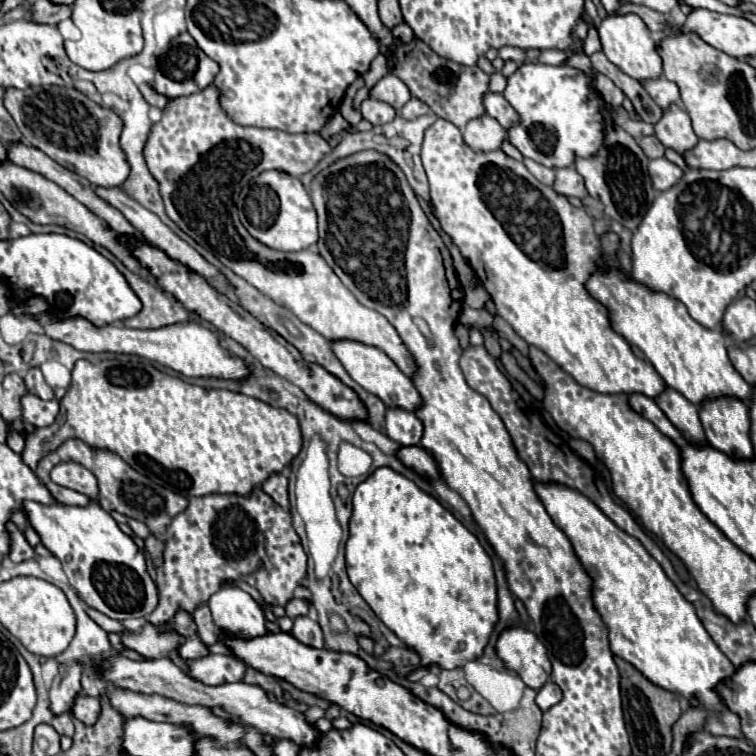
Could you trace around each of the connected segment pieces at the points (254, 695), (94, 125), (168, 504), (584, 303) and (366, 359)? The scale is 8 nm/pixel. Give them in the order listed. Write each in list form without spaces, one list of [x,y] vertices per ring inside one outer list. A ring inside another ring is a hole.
[[[110,657],[102,661],[104,677],[108,683],[122,687],[122,689],[132,689],[138,693],[158,693],[164,697],[170,697],[180,703],[188,705],[202,705],[202,707],[222,707],[226,713],[240,717],[244,723],[256,727],[260,733],[268,733],[274,739],[292,739],[294,743],[308,745],[312,747],[320,735],[318,729],[314,729],[310,723],[306,723],[304,715],[290,709],[284,703],[270,701],[266,691],[260,689],[258,685],[250,685],[244,681],[236,681],[232,685],[200,685],[200,681],[192,681],[188,673],[184,673],[180,667],[176,667],[168,657],[154,659],[154,661],[132,661],[128,657]]]
[[[28,87],[6,89],[4,107],[16,121],[22,137],[32,147],[44,151],[62,167],[86,177],[92,185],[120,187],[130,173],[130,165],[118,145],[122,121],[110,109],[98,107],[76,89],[66,87]]]
[[[74,439],[70,443],[64,443],[60,447],[58,455],[64,455],[64,457],[88,467],[98,477],[102,509],[118,511],[118,513],[124,513],[126,517],[146,523],[154,537],[160,537],[166,531],[166,527],[170,525],[172,517],[176,517],[178,513],[182,513],[188,507],[188,501],[182,495],[176,495],[166,487],[154,485],[146,475],[134,471],[124,459],[116,457],[116,453],[112,453],[108,449],[92,449],[84,441]]]
[[[438,119],[426,129],[422,163],[430,181],[436,219],[460,249],[462,257],[476,273],[476,279],[488,291],[498,315],[508,321],[528,345],[542,349],[580,385],[592,391],[644,393],[654,399],[666,389],[656,369],[648,361],[638,359],[628,341],[612,329],[606,307],[594,301],[584,289],[588,275],[598,269],[602,251],[594,231],[594,221],[582,207],[572,207],[566,197],[560,197],[552,187],[536,181],[520,161],[504,155],[502,149],[492,153],[472,151],[472,147],[462,139],[460,129],[446,119]],[[486,165],[488,177],[480,177]]]
[[[330,341],[332,345],[332,351],[334,355],[342,361],[344,369],[348,371],[348,375],[360,385],[364,387],[366,391],[378,395],[388,407],[402,407],[402,409],[408,409],[408,411],[416,411],[422,401],[420,401],[420,393],[416,391],[416,387],[412,385],[410,377],[404,375],[396,363],[378,347],[372,347],[372,345],[364,345],[364,343],[358,343],[358,341]]]

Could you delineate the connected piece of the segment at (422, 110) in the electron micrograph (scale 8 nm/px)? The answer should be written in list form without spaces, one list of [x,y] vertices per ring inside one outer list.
[[[412,97],[412,99],[400,109],[400,117],[404,117],[404,119],[416,119],[416,117],[420,117],[420,115],[426,115],[428,111],[430,111],[430,109],[428,109],[426,103],[422,103],[420,99]]]

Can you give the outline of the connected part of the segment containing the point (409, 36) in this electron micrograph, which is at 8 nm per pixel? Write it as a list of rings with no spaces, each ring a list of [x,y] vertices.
[[[406,23],[396,25],[396,27],[392,29],[392,35],[394,35],[398,41],[402,41],[402,43],[408,43],[408,41],[414,39],[414,33],[412,33],[412,29],[410,29]]]

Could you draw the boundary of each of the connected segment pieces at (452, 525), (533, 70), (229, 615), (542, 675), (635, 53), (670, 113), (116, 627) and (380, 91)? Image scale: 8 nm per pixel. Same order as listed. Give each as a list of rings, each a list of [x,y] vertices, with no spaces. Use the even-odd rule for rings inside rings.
[[[378,467],[354,491],[348,529],[346,567],[352,585],[380,621],[420,655],[422,665],[436,663],[442,669],[454,669],[482,657],[498,621],[492,561],[478,539],[448,509],[408,477],[390,467]]]
[[[522,63],[502,93],[516,109],[520,121],[508,129],[508,141],[528,159],[550,169],[570,167],[576,157],[594,157],[604,143],[600,107],[604,101],[594,89],[590,75],[568,65]]]
[[[240,587],[218,589],[208,599],[208,607],[220,631],[244,639],[260,637],[266,633],[264,613],[260,605]]]
[[[524,627],[504,629],[496,641],[496,655],[536,691],[550,679],[552,665],[544,643]]]
[[[610,13],[608,17],[604,17],[600,21],[598,33],[600,33],[600,41],[602,41],[602,51],[606,53],[606,57],[614,65],[618,65],[626,75],[630,75],[638,81],[656,79],[662,75],[662,61],[656,51],[656,43],[650,37],[650,29],[636,13],[626,13],[626,15]]]
[[[672,103],[668,109],[664,109],[660,121],[654,125],[656,137],[664,147],[670,147],[678,153],[684,153],[686,149],[692,149],[698,141],[688,113],[678,105]]]
[[[86,609],[88,611],[88,615],[104,629],[104,631],[108,631],[108,633],[124,633],[126,631],[126,627],[120,623],[120,621],[116,621],[116,619],[110,619],[110,617],[106,617],[106,615],[102,615],[100,611],[96,611],[96,609]]]
[[[388,73],[386,77],[382,77],[382,79],[374,85],[374,89],[370,91],[370,97],[380,99],[380,101],[384,101],[384,103],[390,103],[390,105],[394,105],[394,107],[398,107],[398,105],[402,107],[412,95],[410,95],[410,89],[406,87],[404,81],[400,81],[396,75]]]

